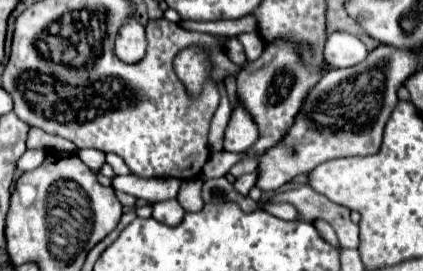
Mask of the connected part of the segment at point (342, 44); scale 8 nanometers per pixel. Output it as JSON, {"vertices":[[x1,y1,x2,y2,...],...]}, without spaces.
{"vertices":[[344,31,332,33,326,41,326,47,324,47,324,59,332,67,358,65,366,59,366,55,368,55,366,45,358,37,344,33]]}

